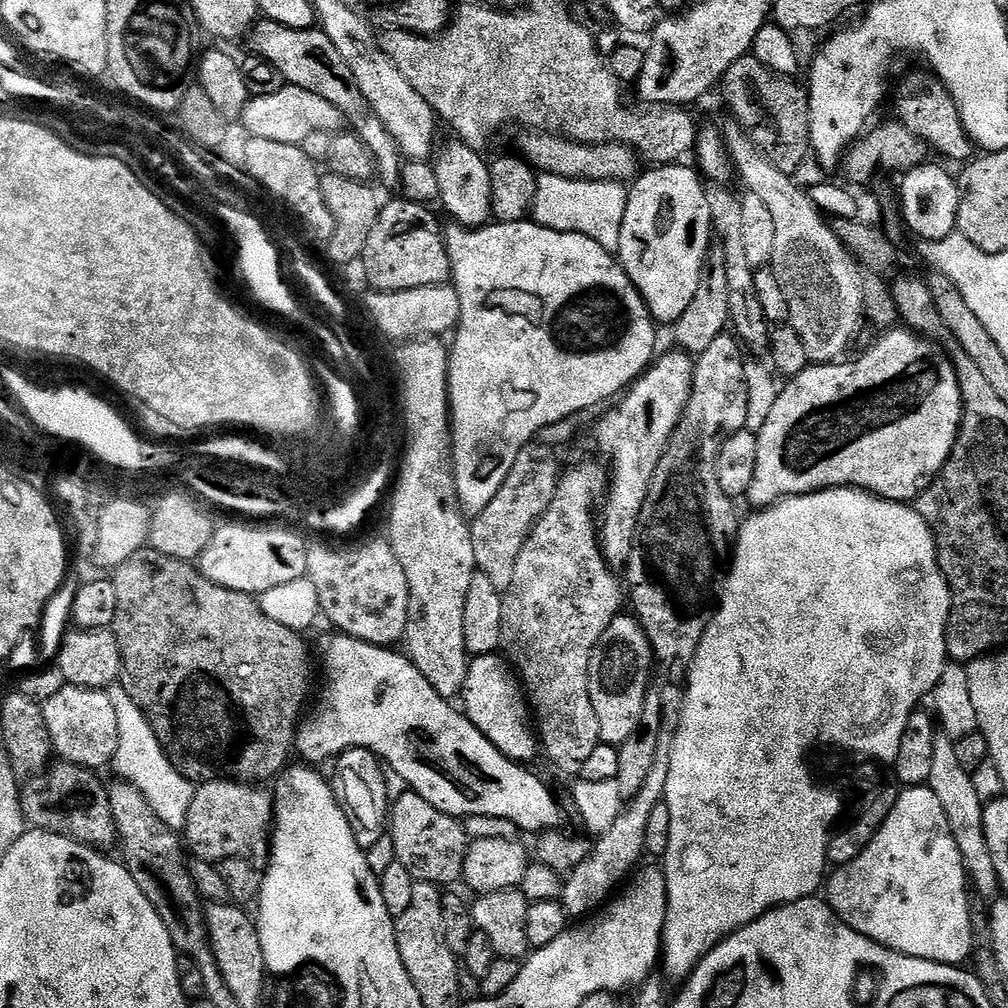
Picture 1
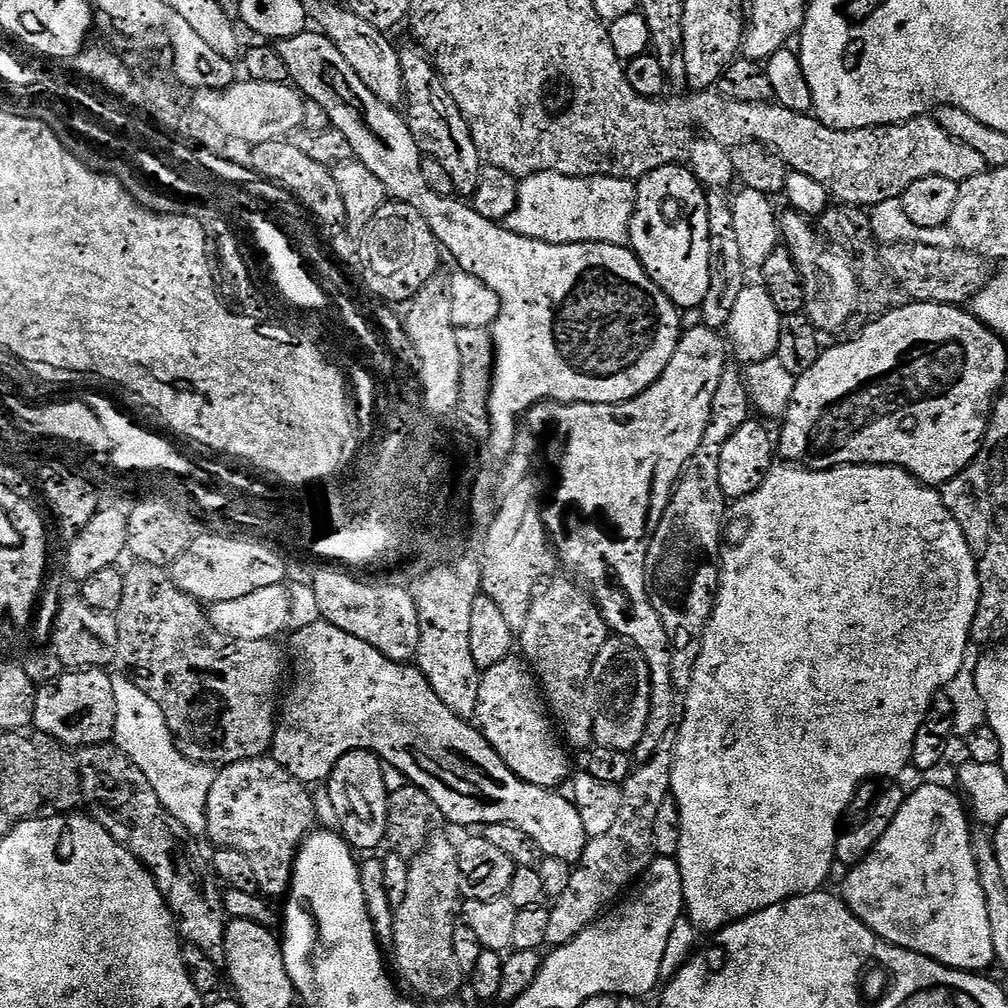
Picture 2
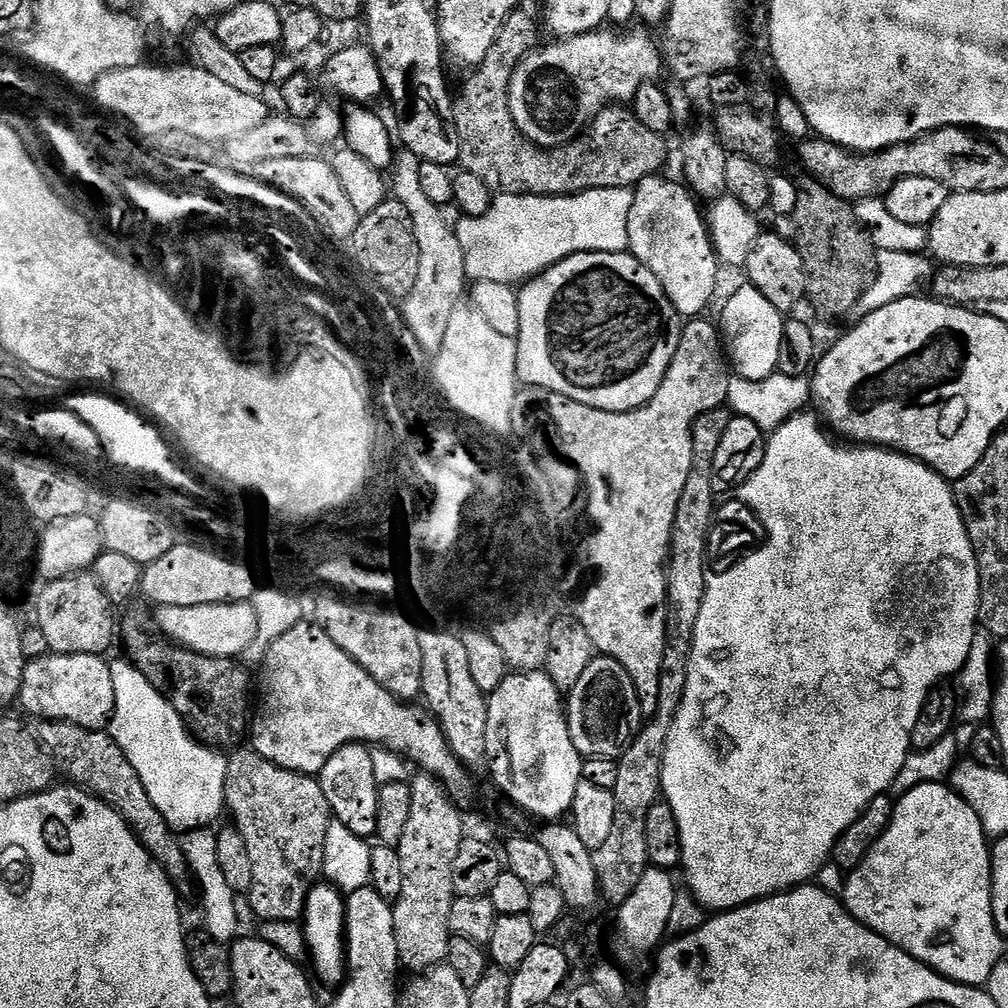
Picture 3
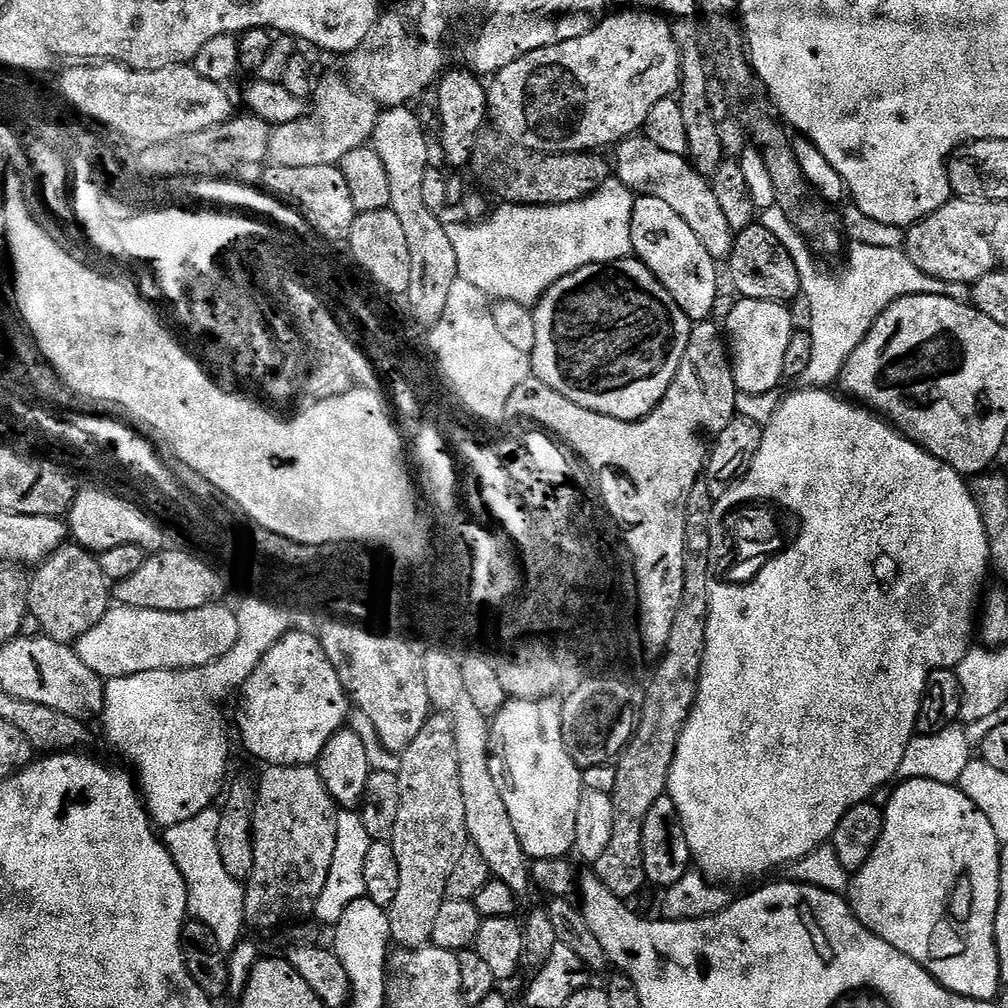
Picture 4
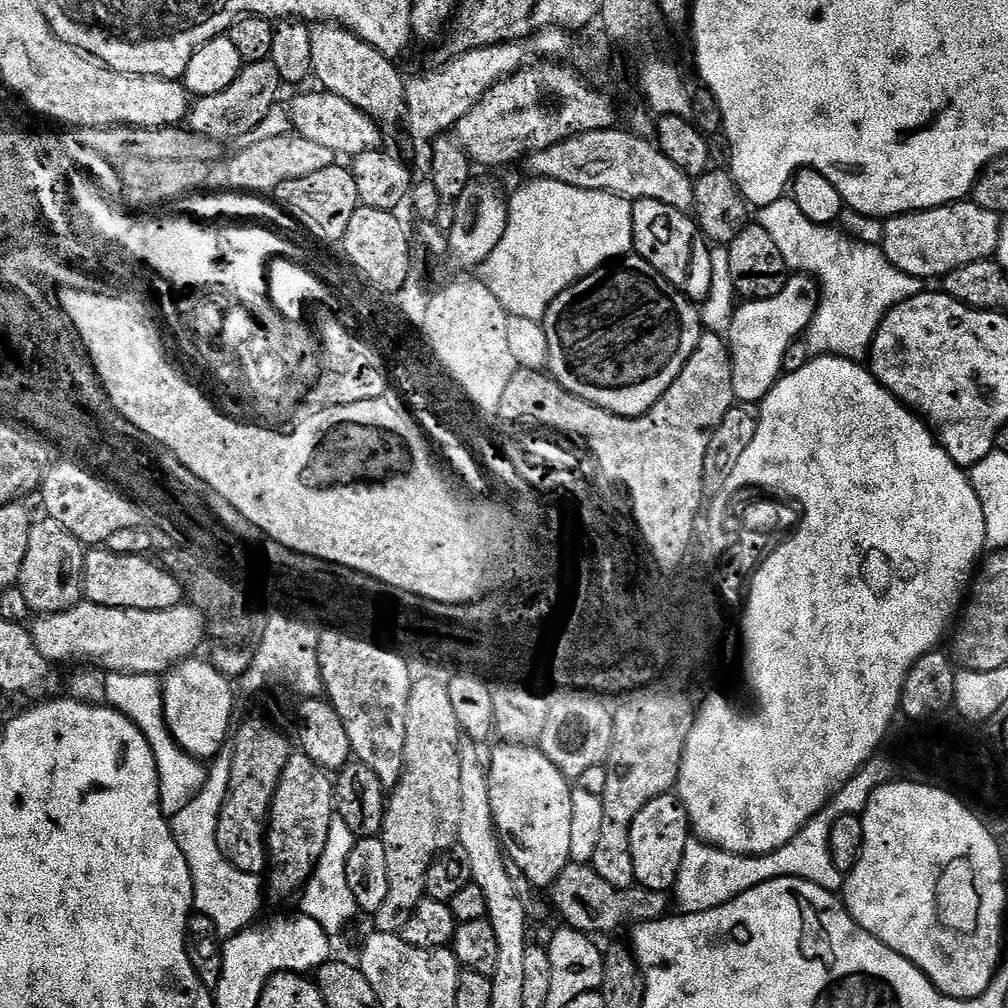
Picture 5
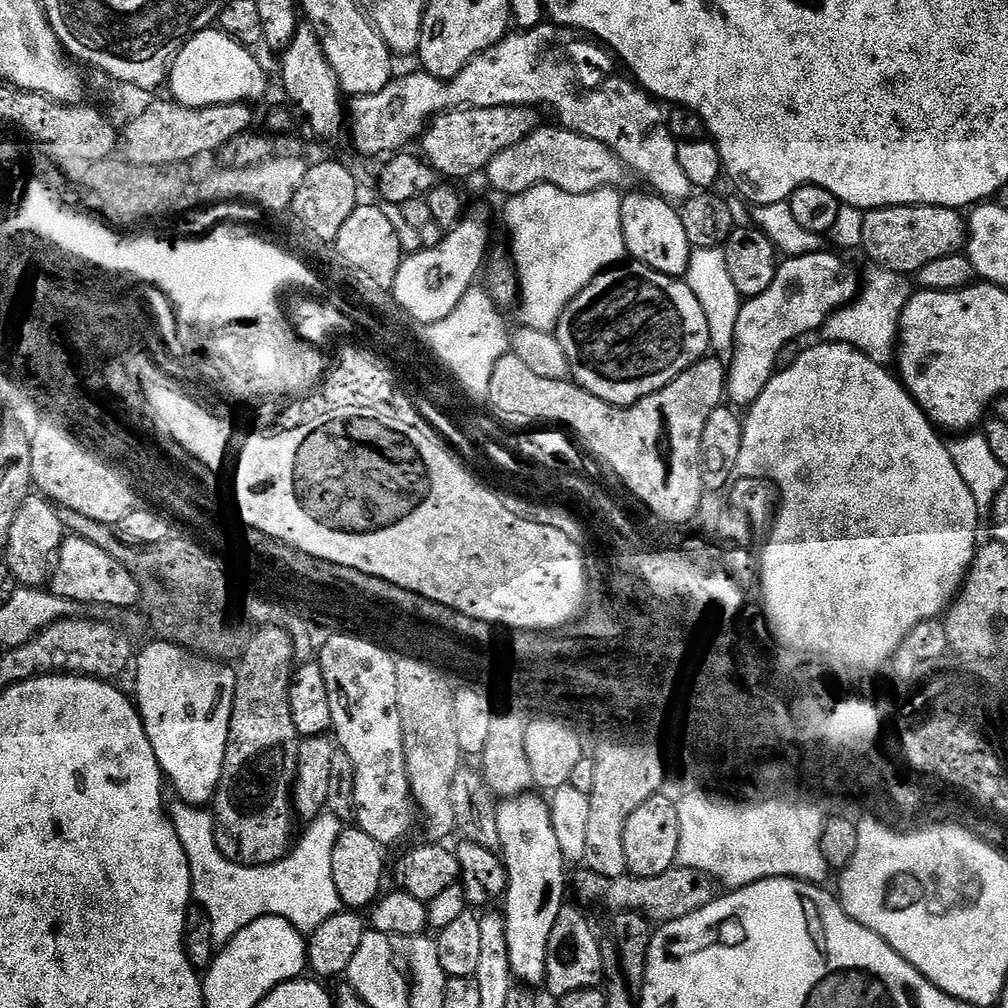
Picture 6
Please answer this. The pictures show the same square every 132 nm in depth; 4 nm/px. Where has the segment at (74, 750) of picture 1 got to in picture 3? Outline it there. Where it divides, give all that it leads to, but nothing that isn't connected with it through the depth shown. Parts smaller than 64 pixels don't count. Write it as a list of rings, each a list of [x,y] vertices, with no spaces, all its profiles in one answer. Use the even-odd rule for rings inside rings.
[[[49,654],[27,661],[18,701],[37,721],[61,720],[87,728],[109,727],[114,702],[114,678],[110,678],[109,661],[90,654]]]

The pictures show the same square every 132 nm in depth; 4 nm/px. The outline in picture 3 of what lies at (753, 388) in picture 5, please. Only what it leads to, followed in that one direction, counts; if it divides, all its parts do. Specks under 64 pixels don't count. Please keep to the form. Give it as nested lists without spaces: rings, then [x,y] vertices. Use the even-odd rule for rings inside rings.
[[[744,284],[727,300],[720,328],[735,375],[750,381],[762,381],[775,375],[784,337],[784,321],[783,313],[774,308],[770,300],[751,284]]]

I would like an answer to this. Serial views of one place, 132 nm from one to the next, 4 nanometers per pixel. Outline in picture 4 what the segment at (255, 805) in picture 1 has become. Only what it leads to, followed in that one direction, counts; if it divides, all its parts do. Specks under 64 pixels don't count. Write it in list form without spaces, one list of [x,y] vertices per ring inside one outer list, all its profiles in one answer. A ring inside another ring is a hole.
[[[299,764],[289,768],[263,769],[256,784],[256,809],[252,815],[254,870],[244,890],[244,923],[251,928],[276,928],[291,920],[311,917],[318,906],[322,886],[330,878],[330,862],[334,862],[334,846],[338,846],[338,805],[326,790],[315,767]]]

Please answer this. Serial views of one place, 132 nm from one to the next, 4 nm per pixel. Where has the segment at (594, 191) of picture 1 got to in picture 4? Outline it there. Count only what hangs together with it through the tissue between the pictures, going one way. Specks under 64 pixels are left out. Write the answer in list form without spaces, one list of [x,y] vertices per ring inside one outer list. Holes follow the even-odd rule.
[[[610,178],[584,200],[554,206],[501,203],[500,209],[484,216],[479,222],[445,223],[444,229],[454,246],[458,276],[470,282],[493,301],[509,300],[535,306],[566,274],[591,264],[609,264],[611,260],[627,260],[632,251],[632,211],[637,197],[620,180]]]

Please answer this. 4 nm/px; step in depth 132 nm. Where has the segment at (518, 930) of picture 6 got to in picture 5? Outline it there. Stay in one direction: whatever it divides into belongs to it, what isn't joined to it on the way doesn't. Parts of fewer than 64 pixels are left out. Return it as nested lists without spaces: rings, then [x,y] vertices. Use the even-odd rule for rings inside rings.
[[[505,743],[503,747],[493,754],[492,768],[487,769],[496,831],[507,841],[508,859],[522,868],[533,888],[548,890],[570,862],[573,785],[540,746]]]

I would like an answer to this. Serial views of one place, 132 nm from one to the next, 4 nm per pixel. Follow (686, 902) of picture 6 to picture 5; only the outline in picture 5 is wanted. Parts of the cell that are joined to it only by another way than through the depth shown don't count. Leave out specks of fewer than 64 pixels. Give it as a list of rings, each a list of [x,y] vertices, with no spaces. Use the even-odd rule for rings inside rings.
[[[569,862],[558,874],[550,889],[550,904],[561,916],[567,927],[597,934],[596,932],[616,932],[623,924],[635,926],[663,920],[670,912],[670,896],[668,892],[659,892],[639,886],[630,888],[615,888],[610,882],[598,878],[591,864],[573,864]],[[552,895],[552,896],[551,896]],[[669,904],[669,908],[668,908]]]

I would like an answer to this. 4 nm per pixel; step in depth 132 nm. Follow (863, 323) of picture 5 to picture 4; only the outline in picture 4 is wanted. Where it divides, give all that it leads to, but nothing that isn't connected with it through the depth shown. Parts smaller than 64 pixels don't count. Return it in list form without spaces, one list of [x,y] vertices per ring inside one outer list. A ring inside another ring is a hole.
[[[768,206],[759,213],[758,222],[781,244],[797,266],[800,279],[802,300],[808,303],[808,324],[806,331],[814,342],[810,353],[810,363],[798,378],[805,389],[831,389],[837,383],[854,350],[862,346],[866,334],[878,322],[880,315],[894,302],[907,296],[945,296],[954,302],[971,304],[972,286],[962,282],[942,282],[942,278],[934,278],[926,274],[926,270],[918,270],[914,262],[910,262],[907,252],[898,248],[877,248],[876,268],[871,264],[873,253],[866,246],[852,244],[847,249],[848,257],[841,268],[831,272],[823,268],[821,261],[808,244],[801,232],[775,206]]]

